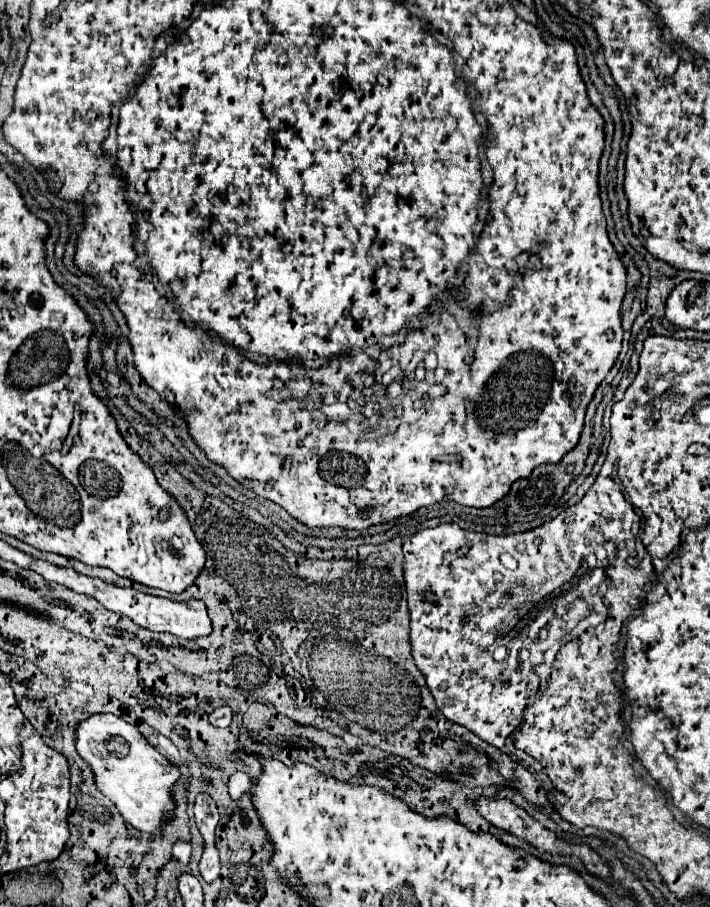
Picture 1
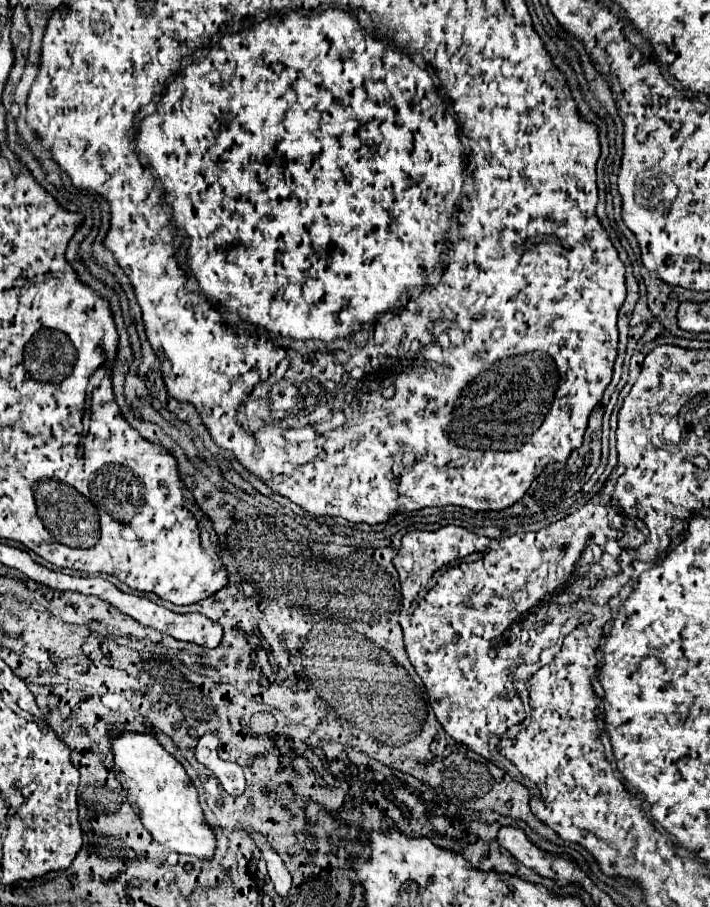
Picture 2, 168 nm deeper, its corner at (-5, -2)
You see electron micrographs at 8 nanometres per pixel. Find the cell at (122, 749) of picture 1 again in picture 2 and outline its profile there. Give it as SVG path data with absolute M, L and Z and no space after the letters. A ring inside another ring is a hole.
M120 731L110 737L110 745L116 779L122 783L128 803L136 809L142 825L152 833L152 837L170 851L210 859L216 839L202 815L196 787L192 785L186 769L150 733Z

